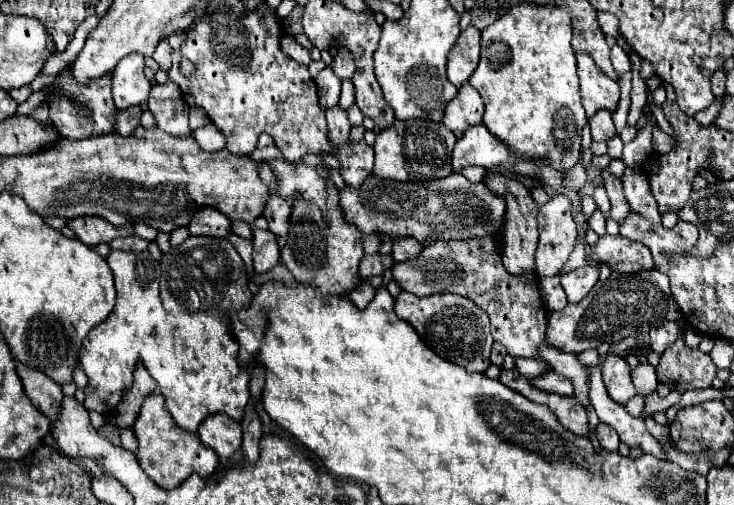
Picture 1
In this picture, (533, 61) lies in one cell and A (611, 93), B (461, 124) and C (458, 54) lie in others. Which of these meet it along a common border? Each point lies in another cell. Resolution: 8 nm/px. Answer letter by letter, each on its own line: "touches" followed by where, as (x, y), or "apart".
A: touches (579, 87)
B: touches (481, 96)
C: touches (479, 56)

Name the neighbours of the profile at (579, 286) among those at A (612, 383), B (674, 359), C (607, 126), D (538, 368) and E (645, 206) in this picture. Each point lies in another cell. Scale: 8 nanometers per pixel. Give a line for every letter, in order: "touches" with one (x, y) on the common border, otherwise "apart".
A: apart
B: apart
C: apart
D: apart
E: apart

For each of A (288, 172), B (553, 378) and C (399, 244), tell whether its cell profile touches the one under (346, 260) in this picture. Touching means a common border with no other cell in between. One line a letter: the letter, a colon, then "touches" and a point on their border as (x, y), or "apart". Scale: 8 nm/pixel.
A: touches (315, 201)
B: apart
C: apart

